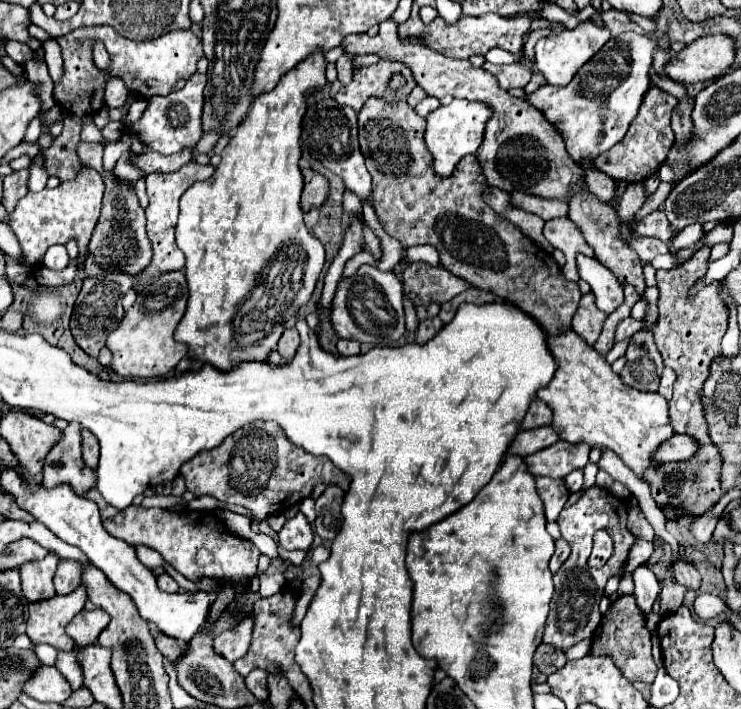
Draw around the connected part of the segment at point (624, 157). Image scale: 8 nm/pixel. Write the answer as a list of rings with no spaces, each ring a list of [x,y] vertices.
[[[652,86],[644,94],[640,112],[634,118],[634,122],[630,124],[622,142],[618,142],[614,148],[610,148],[606,154],[602,154],[602,158],[598,158],[598,162],[596,162],[598,170],[610,178],[620,178],[620,180],[628,180],[628,182],[642,182],[642,180],[650,178],[652,174],[656,174],[658,168],[664,164],[666,154],[674,146],[674,130],[670,126],[670,116],[674,112],[676,104],[678,104],[678,100],[674,96],[660,90],[658,86]]]

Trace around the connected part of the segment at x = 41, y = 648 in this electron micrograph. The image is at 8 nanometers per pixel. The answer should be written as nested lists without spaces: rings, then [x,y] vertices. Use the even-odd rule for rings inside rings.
[[[37,644],[34,651],[43,665],[55,666],[57,650],[48,644]]]

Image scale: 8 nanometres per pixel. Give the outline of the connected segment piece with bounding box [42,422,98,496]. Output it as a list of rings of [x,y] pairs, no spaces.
[[[70,422],[70,426],[64,430],[62,442],[50,450],[44,462],[44,486],[52,488],[62,482],[68,482],[80,496],[84,496],[88,490],[96,488],[96,474],[94,468],[86,466],[82,460],[82,448],[80,448],[80,426],[76,422]]]

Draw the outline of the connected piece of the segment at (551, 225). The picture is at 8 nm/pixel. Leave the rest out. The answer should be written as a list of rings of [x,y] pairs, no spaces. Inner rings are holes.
[[[552,218],[550,222],[544,224],[544,238],[554,248],[558,248],[566,254],[566,266],[562,268],[562,272],[568,280],[576,282],[580,278],[576,272],[576,254],[580,252],[586,256],[594,256],[594,250],[586,244],[586,240],[582,238],[576,224],[568,218]]]

